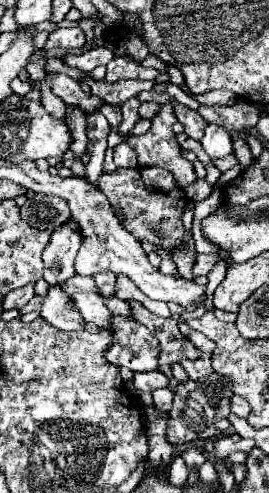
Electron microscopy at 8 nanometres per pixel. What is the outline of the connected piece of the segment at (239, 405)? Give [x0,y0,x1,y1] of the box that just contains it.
[230,395,250,417]

